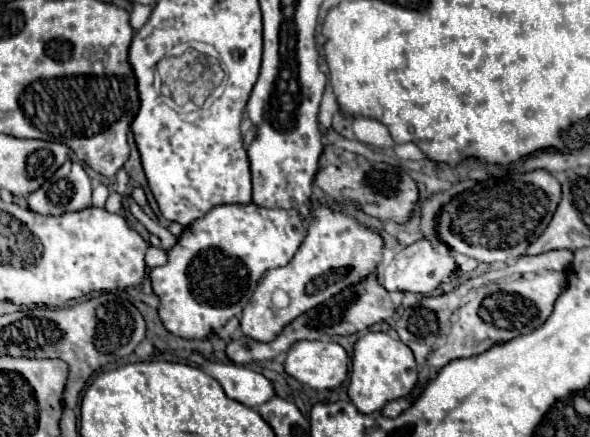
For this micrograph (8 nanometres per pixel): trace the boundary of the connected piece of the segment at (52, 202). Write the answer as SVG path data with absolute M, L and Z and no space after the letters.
M66 160L40 190L32 192L26 200L30 210L38 214L60 216L64 212L78 212L92 206L90 178L78 162Z

